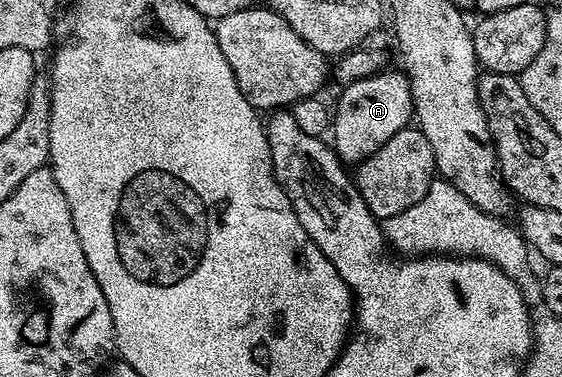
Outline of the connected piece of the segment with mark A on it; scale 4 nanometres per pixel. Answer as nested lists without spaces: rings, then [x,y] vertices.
[[[386,68],[379,74],[355,80],[340,93],[337,110],[335,106],[331,114],[331,145],[345,164],[360,164],[367,156],[379,152],[379,148],[383,148],[395,132],[406,129],[414,117],[409,78],[400,69]]]

